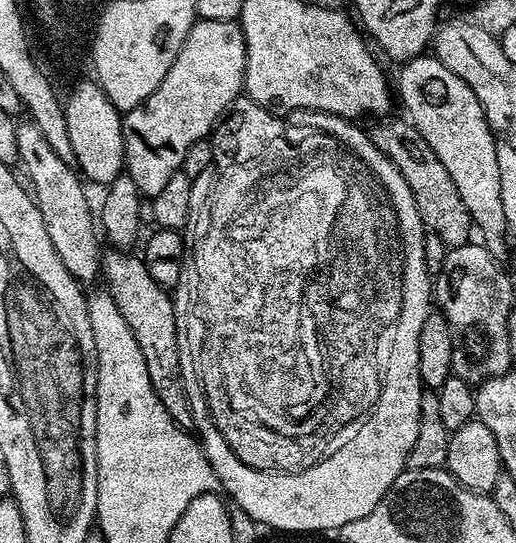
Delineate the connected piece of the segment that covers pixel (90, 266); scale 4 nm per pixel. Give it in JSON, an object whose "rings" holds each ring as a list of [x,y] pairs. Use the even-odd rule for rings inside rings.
{"rings":[[[30,123],[19,125],[17,147],[19,148],[18,164],[23,165],[28,179],[31,180],[30,188],[33,190],[35,203],[41,211],[41,219],[45,219],[45,231],[49,231],[49,235],[55,238],[55,245],[59,250],[65,251],[63,253],[65,267],[69,267],[71,274],[79,278],[80,282],[87,283],[91,273],[98,274],[100,272],[101,248],[99,249],[98,243],[91,238],[94,233],[97,233],[97,221],[93,216],[93,209],[91,213],[90,203],[87,202],[87,193],[83,190],[84,182],[81,180],[80,174],[76,170],[65,167],[60,150],[49,147],[45,135],[41,135],[41,131],[35,125]]]}

